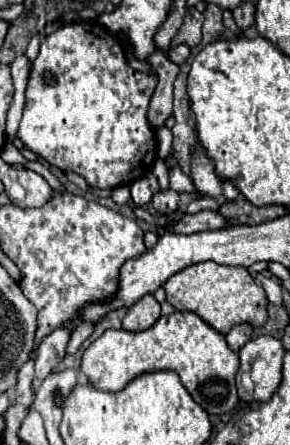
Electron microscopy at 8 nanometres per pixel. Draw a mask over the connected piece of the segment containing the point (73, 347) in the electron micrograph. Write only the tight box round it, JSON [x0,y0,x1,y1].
[66,322,94,354]

